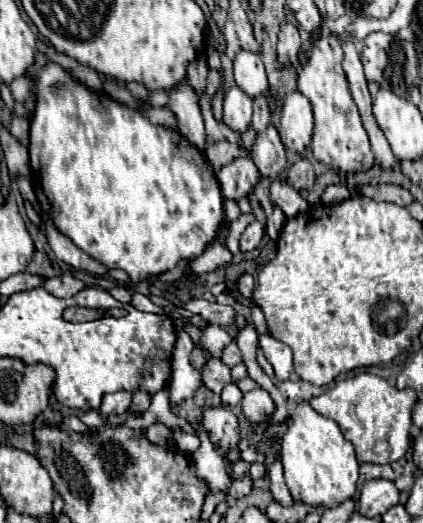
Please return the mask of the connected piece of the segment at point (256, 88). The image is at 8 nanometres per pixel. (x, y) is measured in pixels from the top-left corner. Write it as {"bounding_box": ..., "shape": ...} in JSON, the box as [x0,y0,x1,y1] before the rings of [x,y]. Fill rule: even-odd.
{"bounding_box":[233,51,267,97],"shape":[[[239,51],[233,61],[233,73],[235,83],[249,95],[257,97],[267,91],[267,75],[263,69],[263,61],[257,53],[251,51]]]}

